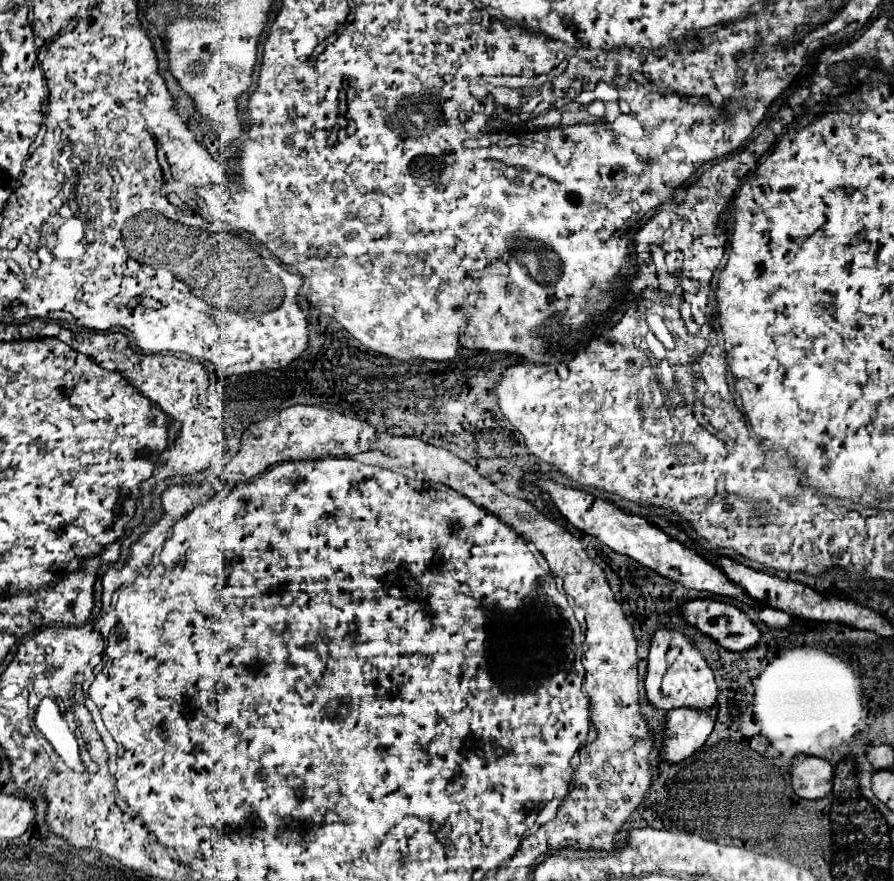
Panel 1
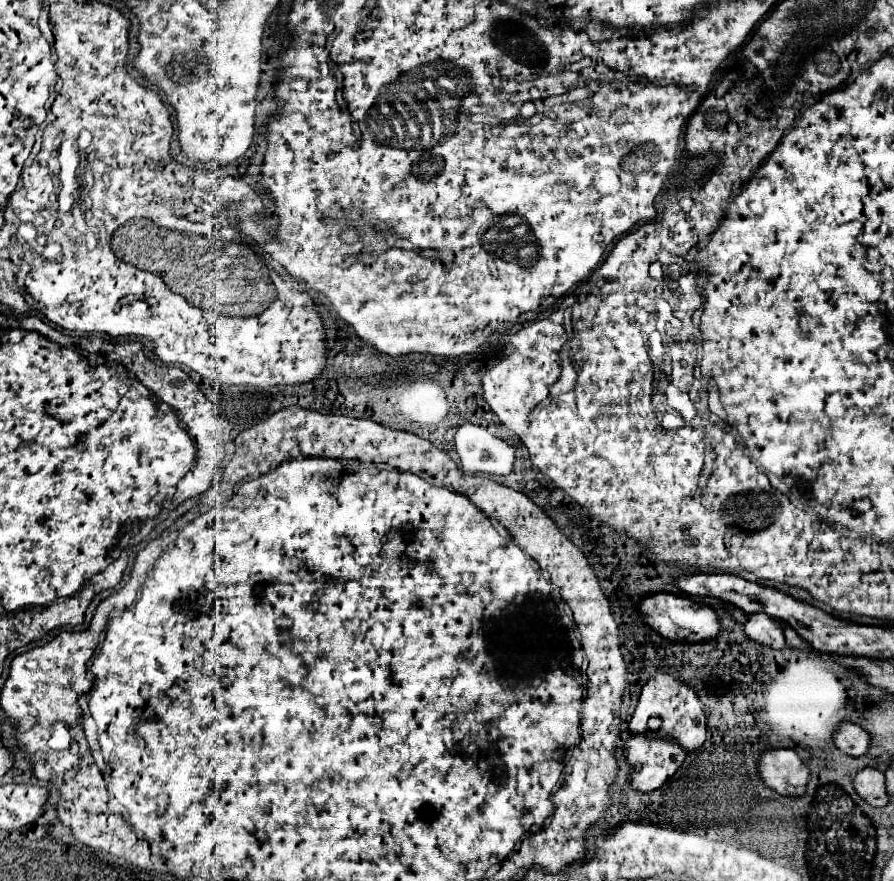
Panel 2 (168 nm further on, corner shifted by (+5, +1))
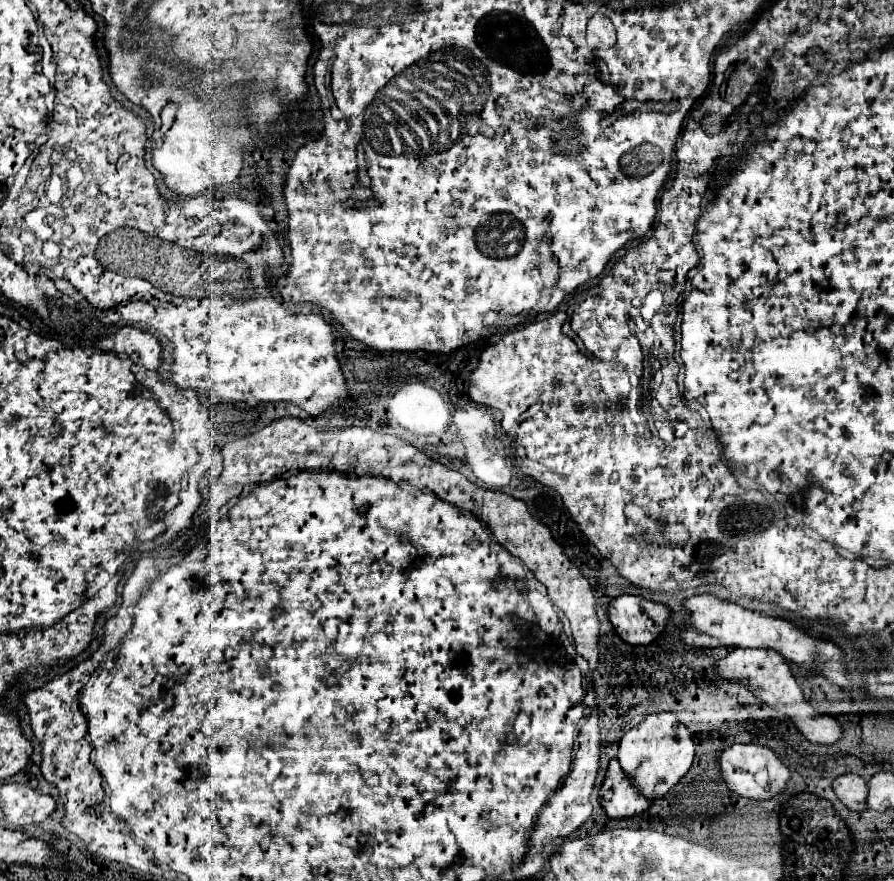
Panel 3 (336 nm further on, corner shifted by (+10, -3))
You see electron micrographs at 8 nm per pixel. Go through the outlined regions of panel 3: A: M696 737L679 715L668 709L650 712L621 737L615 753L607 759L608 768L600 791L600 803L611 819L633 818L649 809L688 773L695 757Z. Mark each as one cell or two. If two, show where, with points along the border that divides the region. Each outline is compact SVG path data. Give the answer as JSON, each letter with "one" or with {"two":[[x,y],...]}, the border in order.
{"A":{"two":[[614,755],[636,786],[653,800]]}}

